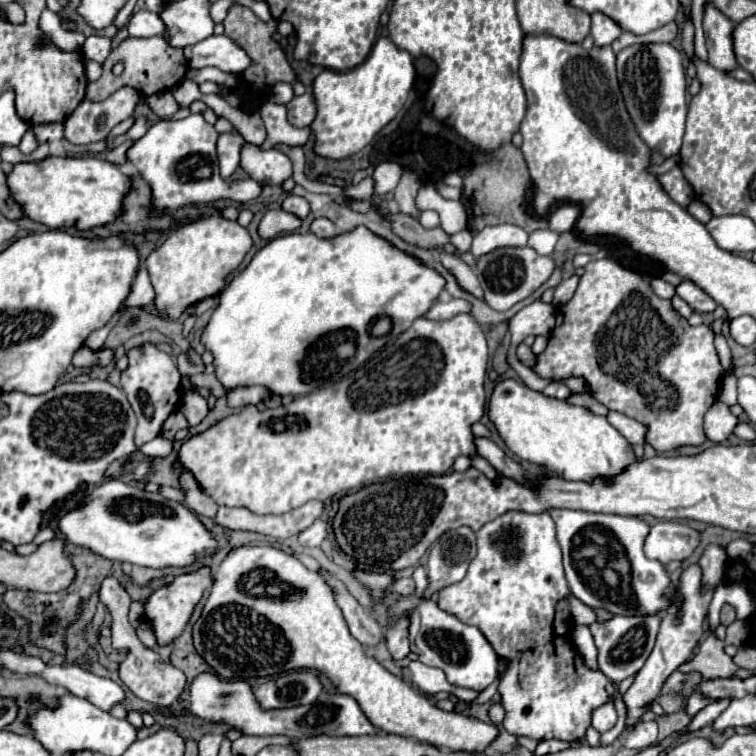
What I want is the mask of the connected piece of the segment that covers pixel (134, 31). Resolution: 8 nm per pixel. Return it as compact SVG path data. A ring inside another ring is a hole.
M150 10L134 12L130 16L130 22L126 28L128 28L130 36L138 36L138 38L150 38L150 36L158 36L164 32L164 24L162 24L160 16Z

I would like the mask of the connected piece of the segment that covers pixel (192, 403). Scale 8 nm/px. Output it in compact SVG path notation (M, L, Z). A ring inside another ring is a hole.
M184 392L180 412L186 416L188 424L194 426L194 424L202 422L202 418L208 414L208 400L204 396L200 396L198 392Z

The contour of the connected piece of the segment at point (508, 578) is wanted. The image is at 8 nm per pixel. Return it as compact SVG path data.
M510 510L486 522L476 532L478 554L470 562L464 580L446 586L438 592L438 606L450 614L456 614L462 622L478 626L486 640L492 644L500 660L506 662L498 682L500 704L506 710L502 726L514 736L528 738L556 738L562 742L584 742L590 728L590 714L594 708L608 702L606 684L608 678L600 670L592 670L584 664L582 654L572 644L572 614L568 604L568 584L562 568L562 550L556 540L556 526L548 512L524 514Z

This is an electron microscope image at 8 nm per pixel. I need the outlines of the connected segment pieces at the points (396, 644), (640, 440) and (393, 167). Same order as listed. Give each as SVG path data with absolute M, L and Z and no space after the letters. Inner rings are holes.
M404 616L388 634L386 634L386 646L388 652L394 660L402 660L410 654L410 644L406 638L406 628L408 628L408 618Z
M608 412L606 418L608 418L608 422L610 422L620 434L624 434L624 438L626 438L630 444L644 444L646 428L644 428L640 422L632 420L632 418L628 418L628 416L620 414L620 412Z
M382 162L372 172L372 178L376 178L376 194L392 192L400 180L402 166L396 162Z

